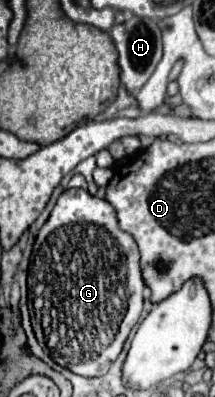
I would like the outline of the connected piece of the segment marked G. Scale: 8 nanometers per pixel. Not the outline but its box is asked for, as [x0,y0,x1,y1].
[28,188,144,376]

